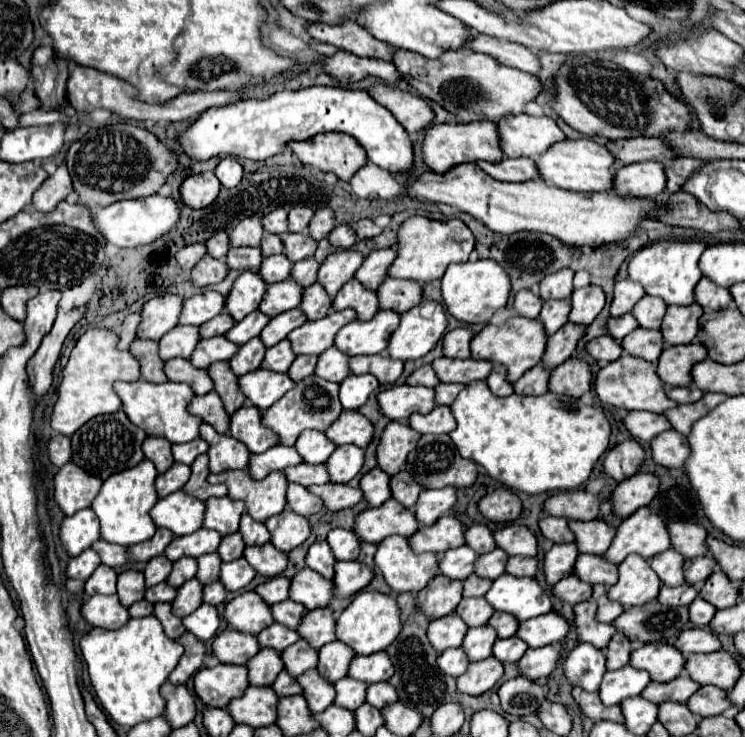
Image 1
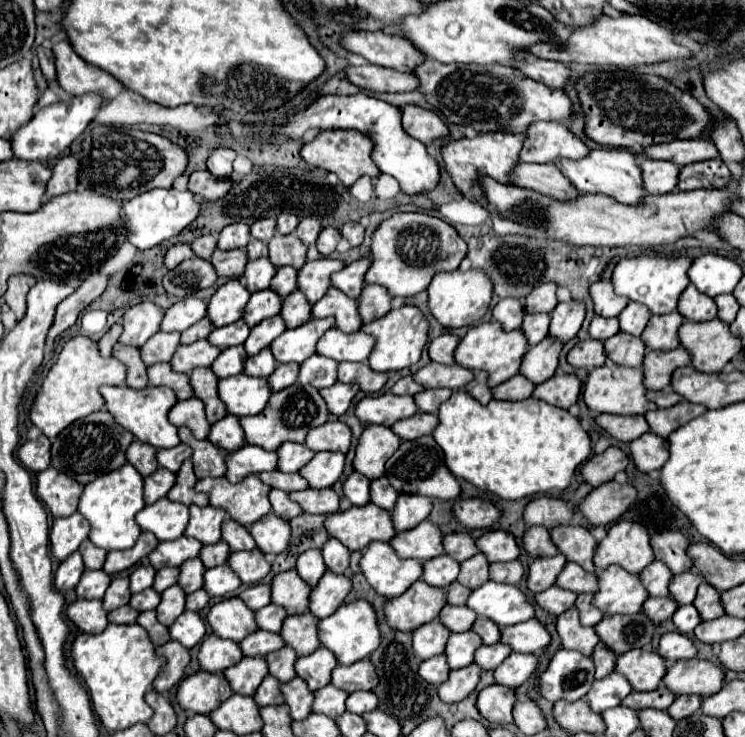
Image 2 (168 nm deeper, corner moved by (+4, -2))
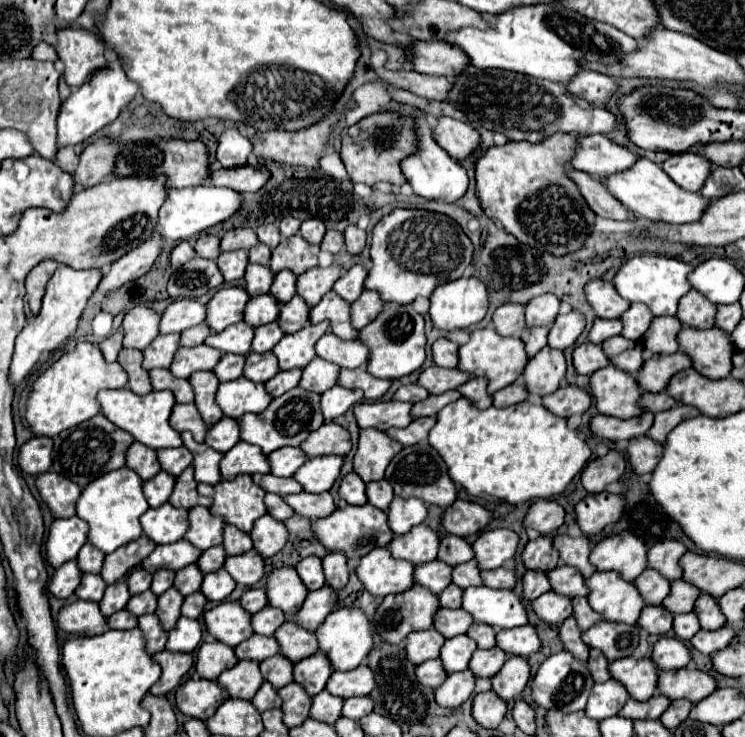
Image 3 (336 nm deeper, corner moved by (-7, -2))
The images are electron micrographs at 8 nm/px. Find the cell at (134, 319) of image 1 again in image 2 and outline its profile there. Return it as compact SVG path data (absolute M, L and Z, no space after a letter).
M115 323L115 325L111 325L111 329L97 341L97 345L99 345L99 353L101 353L103 357L109 357L109 355L111 355L111 349L113 349L113 345L117 343L121 331L123 331L123 327L121 327L119 323Z

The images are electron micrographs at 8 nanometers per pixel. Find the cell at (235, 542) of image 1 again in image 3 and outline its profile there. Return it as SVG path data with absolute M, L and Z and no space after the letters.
M210 547L206 549L200 559L198 559L198 565L204 573L212 573L212 571L218 571L224 567L224 561L226 561L226 551L224 547Z

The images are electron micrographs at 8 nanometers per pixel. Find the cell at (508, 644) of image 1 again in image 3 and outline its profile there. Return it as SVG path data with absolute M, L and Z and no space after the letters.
M492 647L486 651L478 649L472 655L470 669L476 673L476 677L494 677L502 669L506 659L508 659L508 655L500 647Z

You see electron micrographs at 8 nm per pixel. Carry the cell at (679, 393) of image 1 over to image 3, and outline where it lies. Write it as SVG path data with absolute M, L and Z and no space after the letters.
M644 393L642 399L640 399L640 405L652 413L656 411L666 411L666 409L672 409L676 405L676 401L666 393Z

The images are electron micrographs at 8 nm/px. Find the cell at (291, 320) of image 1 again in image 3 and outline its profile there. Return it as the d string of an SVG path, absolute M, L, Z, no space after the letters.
M274 321L274 323L268 323L268 325L262 325L256 329L256 335L254 335L254 341L252 341L252 349L256 353L266 353L270 351L280 339L284 337L284 331L282 327Z

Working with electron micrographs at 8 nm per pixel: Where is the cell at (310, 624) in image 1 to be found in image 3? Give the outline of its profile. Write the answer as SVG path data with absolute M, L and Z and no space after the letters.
M286 621L284 625L280 625L280 629L274 637L276 637L276 641L280 641L282 655L290 657L294 663L298 663L300 659L306 659L318 651L316 633L304 629L302 625L298 625L294 621Z

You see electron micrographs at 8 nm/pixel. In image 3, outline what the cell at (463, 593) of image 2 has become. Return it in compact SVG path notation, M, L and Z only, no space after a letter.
M450 583L440 595L440 607L450 607L450 609L458 609L462 605L462 595L464 595L464 589L460 589L458 585Z

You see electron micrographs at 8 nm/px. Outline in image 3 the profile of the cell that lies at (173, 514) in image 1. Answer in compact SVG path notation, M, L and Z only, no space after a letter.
M164 503L156 509L148 509L140 517L140 523L144 533L158 545L180 541L190 525L188 509L180 509L170 503Z

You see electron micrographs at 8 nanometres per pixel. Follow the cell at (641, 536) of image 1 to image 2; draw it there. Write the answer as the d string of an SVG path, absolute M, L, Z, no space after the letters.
M617 521L609 527L607 537L599 541L593 563L595 569L621 565L629 573L639 575L653 559L647 529L633 521Z

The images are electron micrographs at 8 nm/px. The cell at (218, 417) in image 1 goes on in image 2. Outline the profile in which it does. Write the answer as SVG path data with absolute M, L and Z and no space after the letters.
M191 397L187 401L177 401L177 405L173 405L173 409L169 411L169 421L177 427L181 425L189 427L197 439L207 439L211 429L209 421L205 419L205 407L197 397Z

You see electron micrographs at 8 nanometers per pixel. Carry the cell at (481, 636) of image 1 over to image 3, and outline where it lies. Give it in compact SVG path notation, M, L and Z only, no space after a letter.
M458 635L452 637L444 643L442 651L440 651L440 659L442 665L448 673L452 671L464 671L472 659L472 653L478 649L476 641L468 635Z

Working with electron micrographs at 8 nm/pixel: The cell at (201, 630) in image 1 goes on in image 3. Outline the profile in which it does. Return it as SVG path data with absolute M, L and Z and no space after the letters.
M180 617L176 629L168 633L168 649L172 651L186 651L192 653L202 641L202 623L198 619Z

